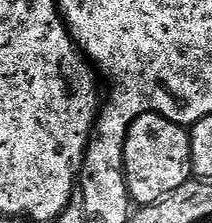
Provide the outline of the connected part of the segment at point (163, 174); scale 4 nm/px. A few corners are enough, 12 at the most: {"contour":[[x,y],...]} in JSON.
{"contour":[[143,114],[124,141],[124,184],[137,207],[192,177],[192,136]]}

